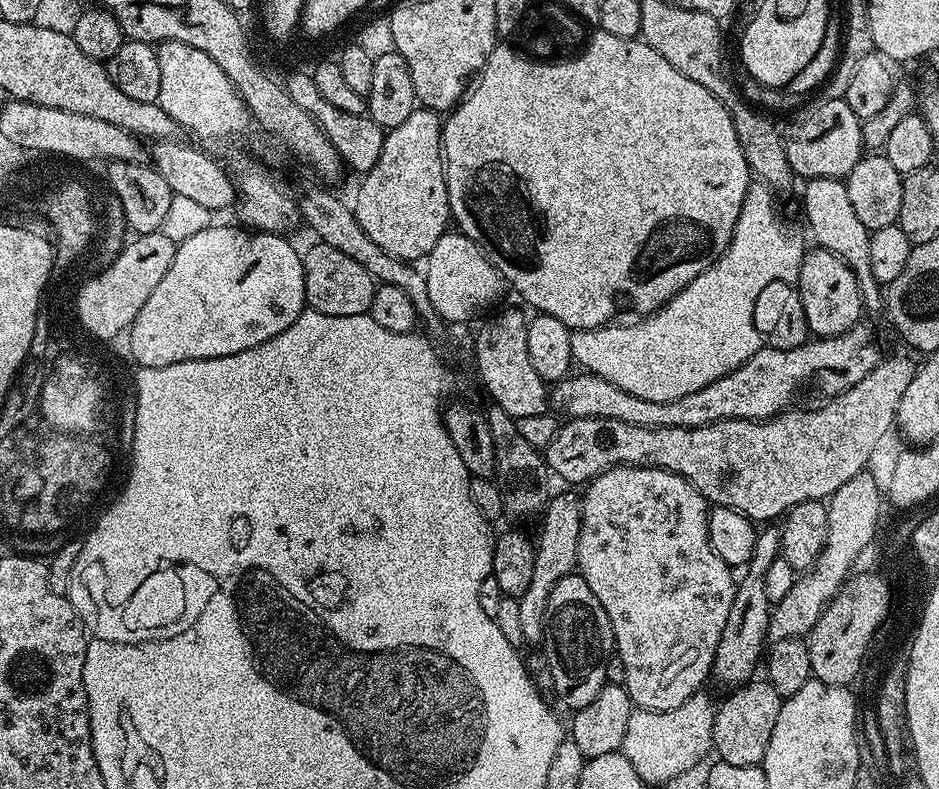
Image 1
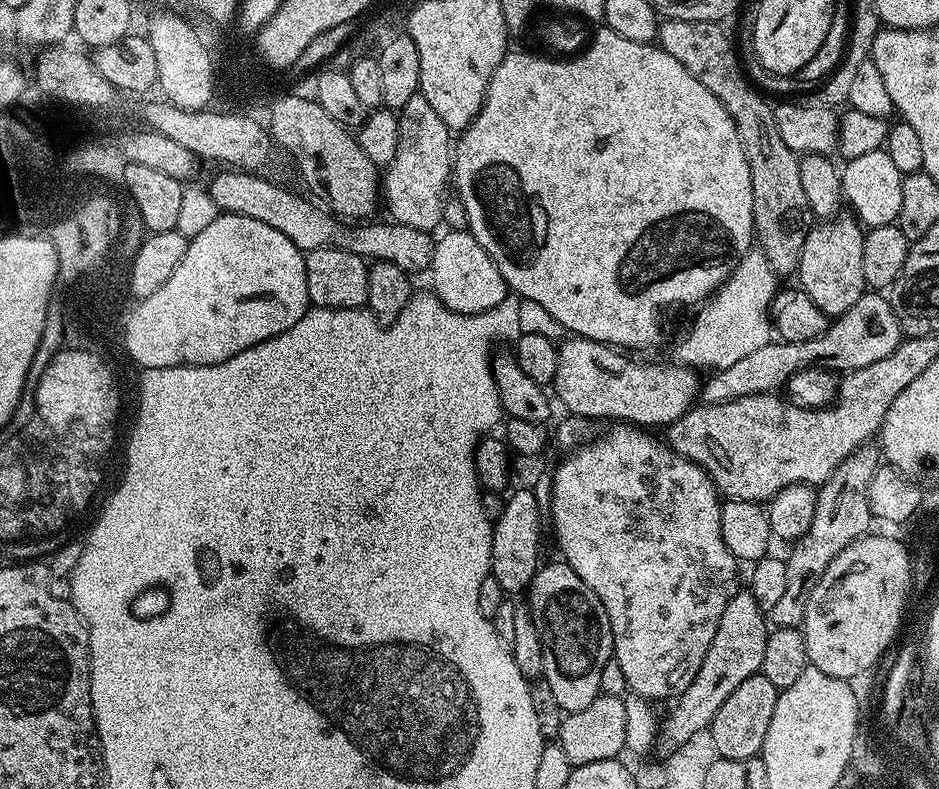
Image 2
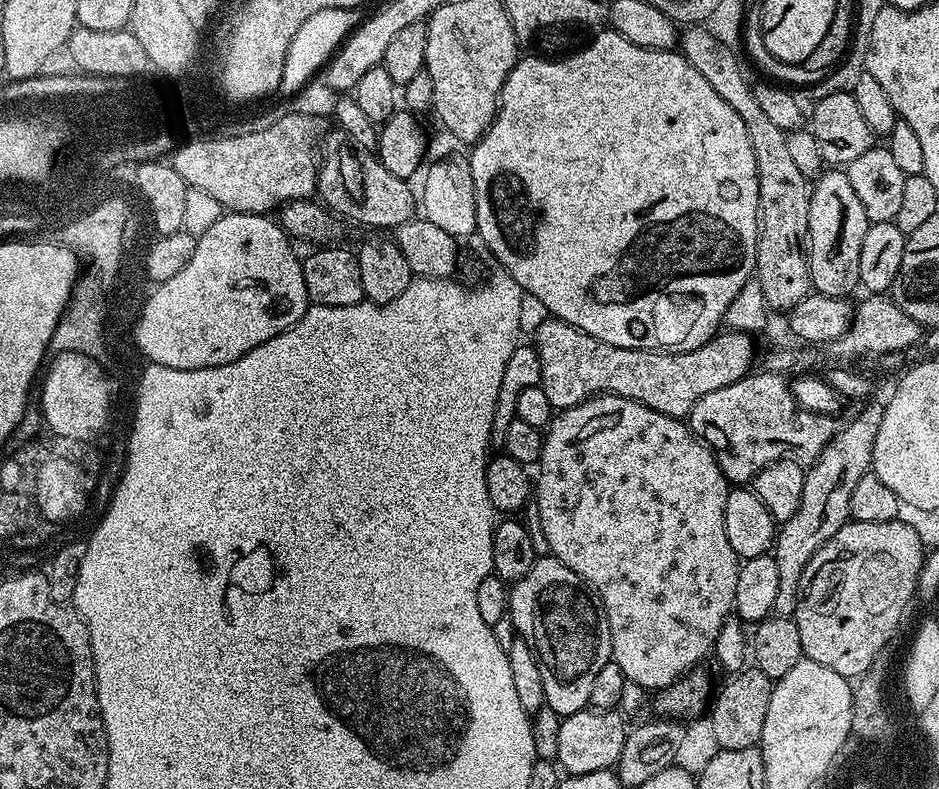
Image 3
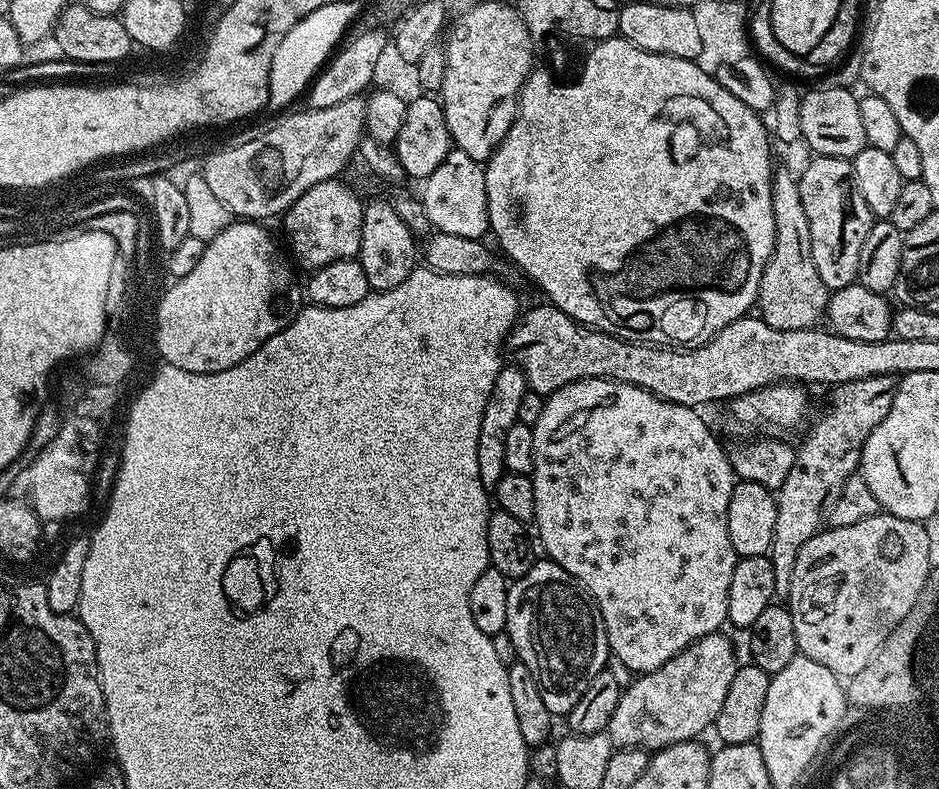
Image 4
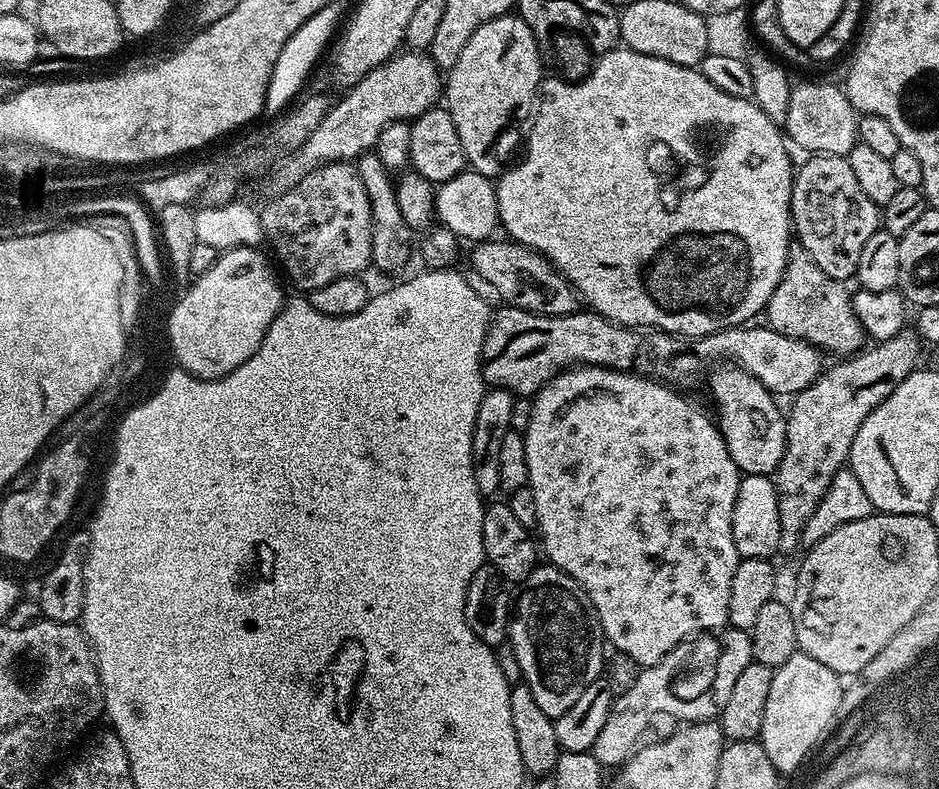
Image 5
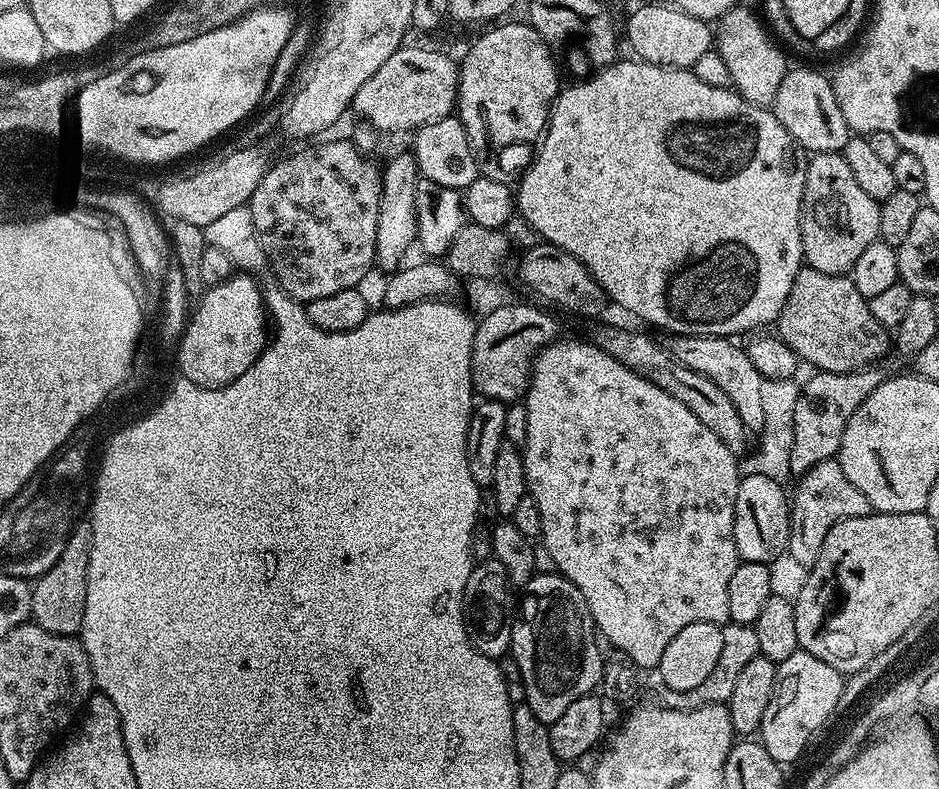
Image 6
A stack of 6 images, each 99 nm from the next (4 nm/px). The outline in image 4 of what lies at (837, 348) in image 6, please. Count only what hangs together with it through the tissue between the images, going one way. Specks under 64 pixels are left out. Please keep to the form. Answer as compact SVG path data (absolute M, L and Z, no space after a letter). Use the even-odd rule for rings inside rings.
M777 171L772 178L772 205L774 206L774 248L766 262L766 270L762 270L762 282L756 295L758 315L766 322L766 326L774 326L774 330L802 330L815 328L825 319L828 311L830 289L818 278L818 266L814 266L812 247L810 246L810 222L806 222L806 210L802 210L802 194L800 181L795 175Z

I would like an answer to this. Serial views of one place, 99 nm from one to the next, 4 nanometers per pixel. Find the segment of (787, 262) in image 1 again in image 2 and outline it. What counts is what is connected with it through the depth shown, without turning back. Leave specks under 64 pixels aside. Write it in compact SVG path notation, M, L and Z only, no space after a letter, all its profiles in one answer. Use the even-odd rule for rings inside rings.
M749 250L723 286L695 309L696 317L688 333L676 344L675 359L693 370L719 370L734 366L734 362L746 358L746 354L754 354L754 350L762 350L762 346L773 343L774 324L770 319L770 309L778 291L776 283L776 271L764 253Z

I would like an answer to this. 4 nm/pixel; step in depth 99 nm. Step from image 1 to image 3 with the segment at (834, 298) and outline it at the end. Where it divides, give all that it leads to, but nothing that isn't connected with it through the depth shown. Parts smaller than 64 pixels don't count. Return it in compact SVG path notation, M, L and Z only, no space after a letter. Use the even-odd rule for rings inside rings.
M821 171L811 185L810 214L808 215L808 269L812 288L827 296L847 297L857 291L860 283L858 258L862 258L862 238L866 238L868 219L858 194L850 187L847 171Z

